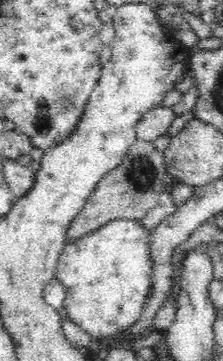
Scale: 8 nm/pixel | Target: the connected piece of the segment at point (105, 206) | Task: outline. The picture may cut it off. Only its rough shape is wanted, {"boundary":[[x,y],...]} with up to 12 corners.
{"boundary":[[138,138],[101,178],[70,239],[143,220],[164,199],[164,152]]}

